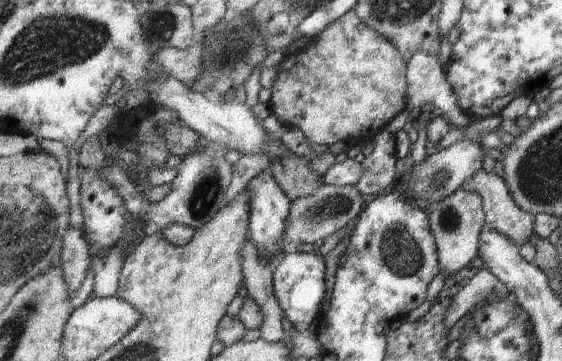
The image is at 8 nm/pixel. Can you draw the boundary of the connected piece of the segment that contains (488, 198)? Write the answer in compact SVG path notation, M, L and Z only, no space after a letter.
M480 168L480 170L474 172L473 176L470 176L469 180L464 180L460 188L475 192L480 196L484 214L483 224L486 224L492 230L496 230L498 234L510 238L518 247L528 243L528 236L533 233L532 220L534 220L534 215L531 212L520 210L518 205L514 204L507 186L498 175L495 175L493 172L485 172L484 169Z

